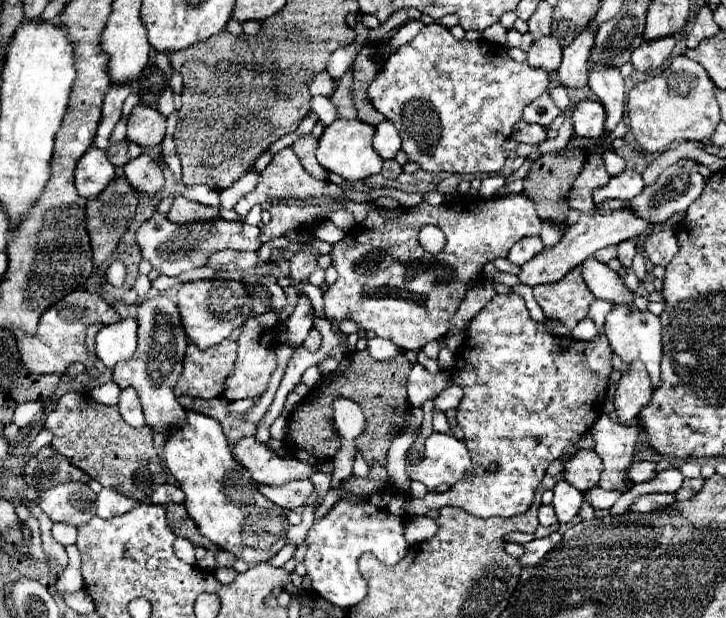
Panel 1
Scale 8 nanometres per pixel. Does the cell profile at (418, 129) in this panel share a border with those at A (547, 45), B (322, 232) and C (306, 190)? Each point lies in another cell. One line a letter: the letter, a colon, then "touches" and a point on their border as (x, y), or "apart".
A: touches (538, 67)
B: apart
C: apart

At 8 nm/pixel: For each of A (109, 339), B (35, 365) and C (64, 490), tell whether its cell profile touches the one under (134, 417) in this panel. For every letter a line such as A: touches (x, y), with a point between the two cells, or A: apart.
A: apart
B: apart
C: apart

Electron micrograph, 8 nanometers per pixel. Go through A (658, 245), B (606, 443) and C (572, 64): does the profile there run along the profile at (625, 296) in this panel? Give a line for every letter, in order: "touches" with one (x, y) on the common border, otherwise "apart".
A: apart
B: apart
C: apart

